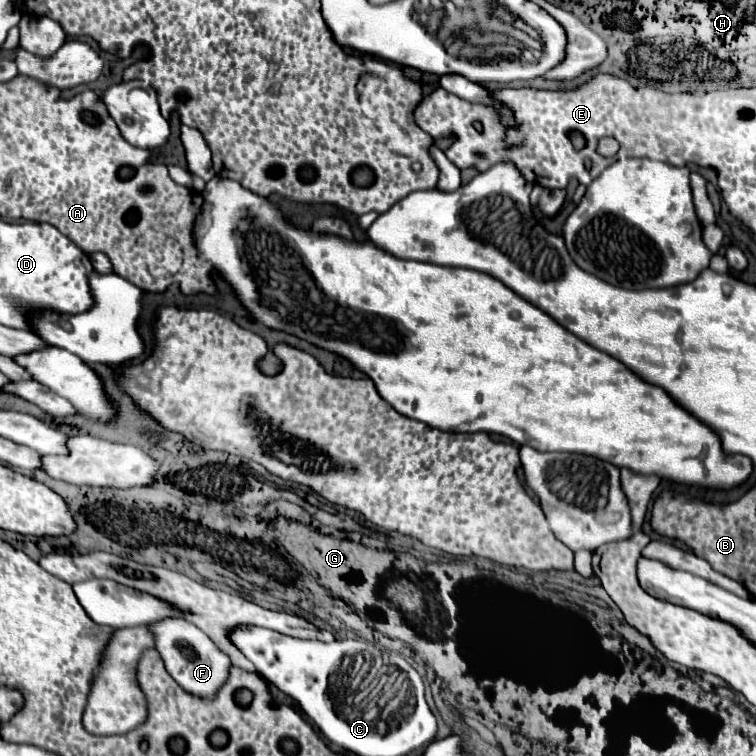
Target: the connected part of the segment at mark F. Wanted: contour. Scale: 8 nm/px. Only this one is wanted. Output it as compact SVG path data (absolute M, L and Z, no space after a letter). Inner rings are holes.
M165 619L165 621L151 623L149 627L155 633L155 643L157 643L155 647L163 657L169 675L187 693L201 699L215 699L219 687L223 687L223 683L229 679L233 667L231 659L223 655L223 651L219 651L219 647L215 647L215 643L203 631L195 629L195 625L185 619Z

